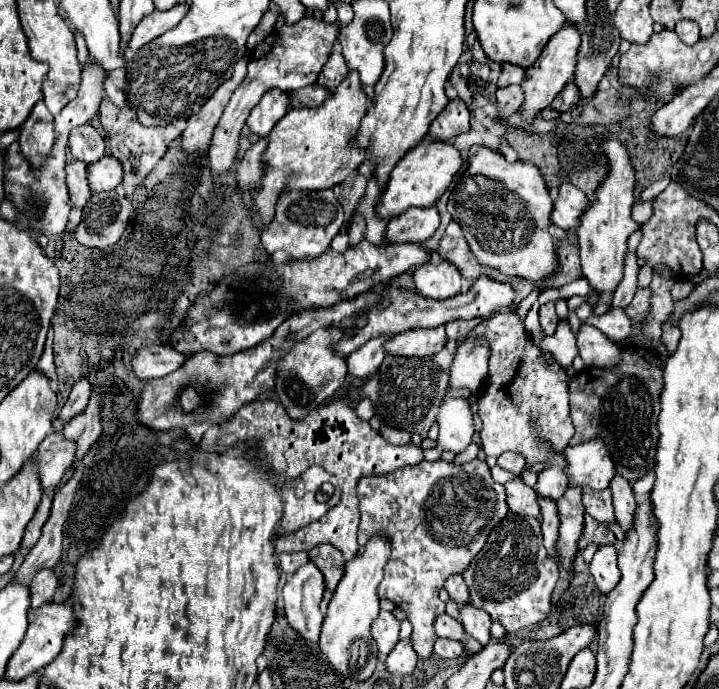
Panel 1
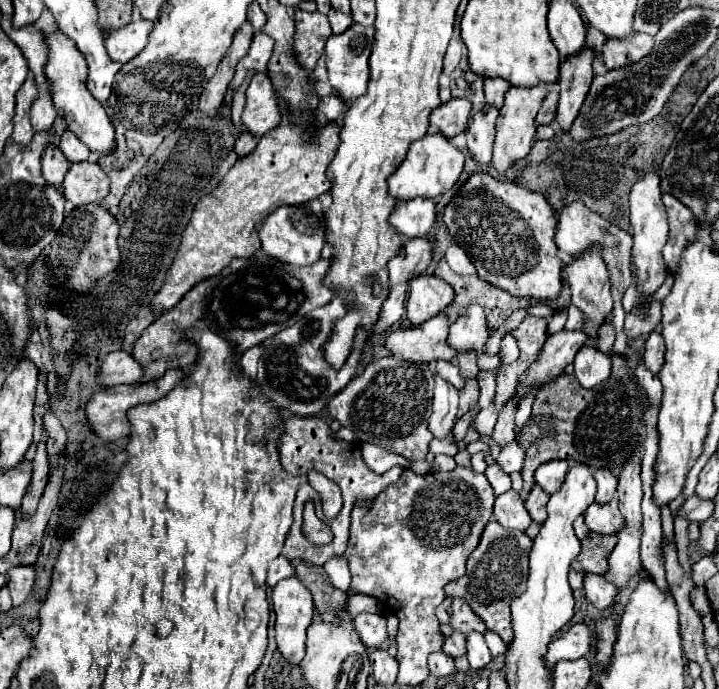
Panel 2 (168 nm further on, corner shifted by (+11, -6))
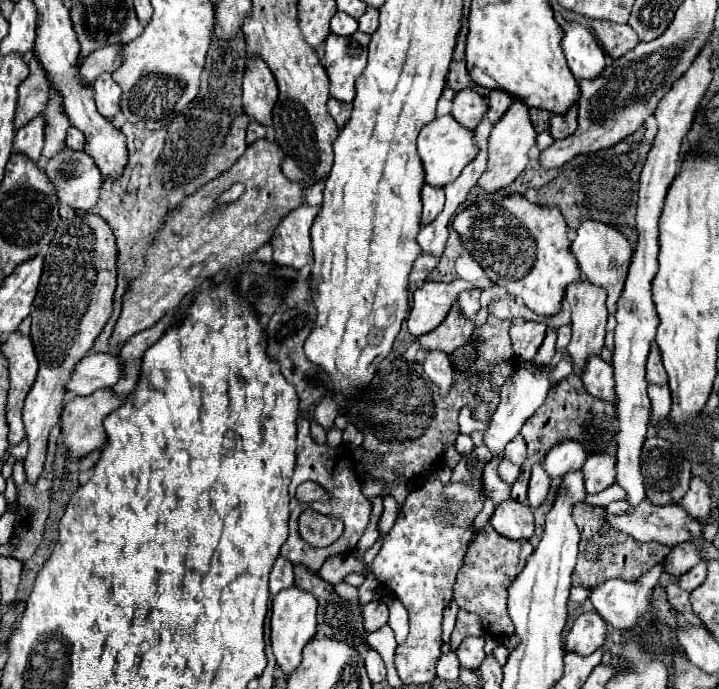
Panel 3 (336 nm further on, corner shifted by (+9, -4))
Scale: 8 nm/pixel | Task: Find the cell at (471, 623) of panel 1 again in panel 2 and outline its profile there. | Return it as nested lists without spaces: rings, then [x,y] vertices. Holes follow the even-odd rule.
[[[470,633],[468,635],[468,653],[466,653],[468,661],[470,661],[470,669],[472,671],[482,671],[490,661],[492,655],[484,643],[484,637],[480,633]]]

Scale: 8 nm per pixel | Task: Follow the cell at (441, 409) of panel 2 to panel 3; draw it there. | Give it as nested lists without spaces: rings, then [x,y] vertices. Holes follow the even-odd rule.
[[[430,351],[424,361],[424,371],[438,385],[440,397],[448,397],[454,383],[454,367],[450,363],[450,357],[442,351]]]

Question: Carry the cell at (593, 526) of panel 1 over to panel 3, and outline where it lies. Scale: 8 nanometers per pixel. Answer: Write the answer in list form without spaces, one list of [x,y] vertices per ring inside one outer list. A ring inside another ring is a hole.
[[[578,503],[572,511],[574,523],[578,525],[580,535],[582,535],[578,563],[572,573],[572,585],[582,585],[586,589],[592,589],[598,583],[604,583],[614,577],[636,581],[668,555],[670,549],[666,545],[640,543],[634,537],[622,535],[620,531],[606,531],[606,527],[602,527],[602,515],[604,515],[604,507],[594,507],[586,503]]]

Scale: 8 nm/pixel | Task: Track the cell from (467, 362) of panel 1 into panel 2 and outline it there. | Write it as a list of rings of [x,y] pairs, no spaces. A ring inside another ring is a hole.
[[[472,303],[464,309],[464,313],[456,319],[456,323],[450,325],[448,343],[456,351],[476,349],[476,353],[480,353],[486,339],[488,339],[488,331],[486,331],[484,309],[476,303]]]

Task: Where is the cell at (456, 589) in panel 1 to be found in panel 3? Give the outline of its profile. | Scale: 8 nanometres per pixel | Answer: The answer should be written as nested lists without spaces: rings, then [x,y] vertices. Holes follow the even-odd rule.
[[[460,609],[458,611],[458,619],[456,619],[456,627],[452,631],[452,651],[456,651],[458,643],[462,643],[462,639],[466,635],[476,635],[476,637],[482,637],[484,635],[484,629],[482,629],[482,623],[480,623],[480,617],[476,613],[470,613],[470,611],[464,611]]]

